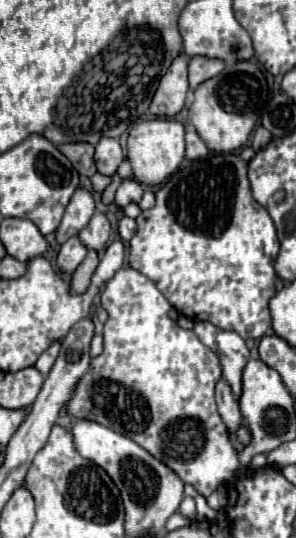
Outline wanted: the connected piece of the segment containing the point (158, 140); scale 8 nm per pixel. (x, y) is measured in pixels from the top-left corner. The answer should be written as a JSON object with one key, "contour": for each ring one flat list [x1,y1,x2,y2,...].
{"contour":[[175,119,141,121,129,131,127,159,133,167,133,177,145,185,163,183,171,173,177,171,183,157,185,157,185,127]]}

